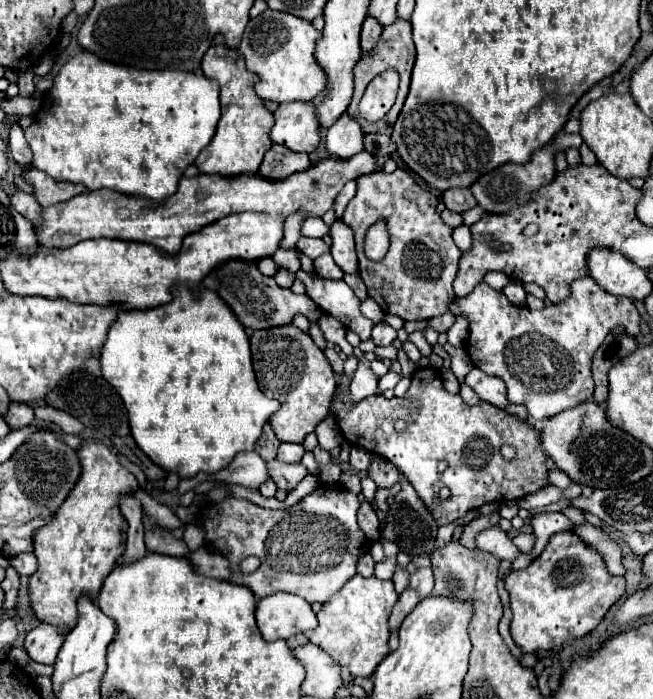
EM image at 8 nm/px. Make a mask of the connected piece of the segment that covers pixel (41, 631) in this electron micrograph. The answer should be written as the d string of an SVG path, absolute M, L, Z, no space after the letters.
M38 624L34 630L28 632L24 648L34 662L52 664L64 638L66 638L64 630L58 630L56 626L50 624Z

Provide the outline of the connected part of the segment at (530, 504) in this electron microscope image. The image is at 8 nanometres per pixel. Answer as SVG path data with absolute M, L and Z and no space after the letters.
M546 486L546 488L538 490L536 494L530 494L528 498L522 498L518 504L520 504L520 508L534 510L534 508L544 508L544 506L556 502L556 500L560 500L560 488Z

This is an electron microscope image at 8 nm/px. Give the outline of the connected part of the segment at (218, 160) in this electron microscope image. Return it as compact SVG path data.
M216 36L212 46L202 58L202 72L206 78L216 80L220 86L220 104L222 104L222 118L218 122L216 134L212 142L200 152L194 166L202 174L220 174L226 178L236 178L244 174L256 174L262 156L270 150L272 142L268 132L272 128L272 112L268 112L262 104L262 98L254 92L252 72L246 70L244 58L238 50L228 50L224 46L224 38Z

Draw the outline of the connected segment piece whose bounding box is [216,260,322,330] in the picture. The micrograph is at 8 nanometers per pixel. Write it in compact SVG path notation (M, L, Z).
M230 260L216 268L216 274L220 278L220 298L234 310L236 318L244 328L262 330L262 328L276 328L292 324L296 314L304 314L312 324L318 322L322 316L320 308L306 296L306 294L292 294L290 290L280 288L274 278L264 276L258 272L256 262L244 262L244 260Z

